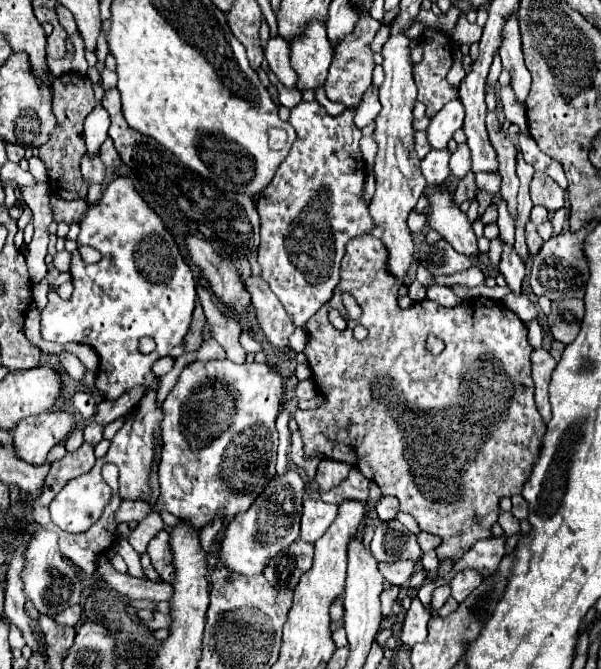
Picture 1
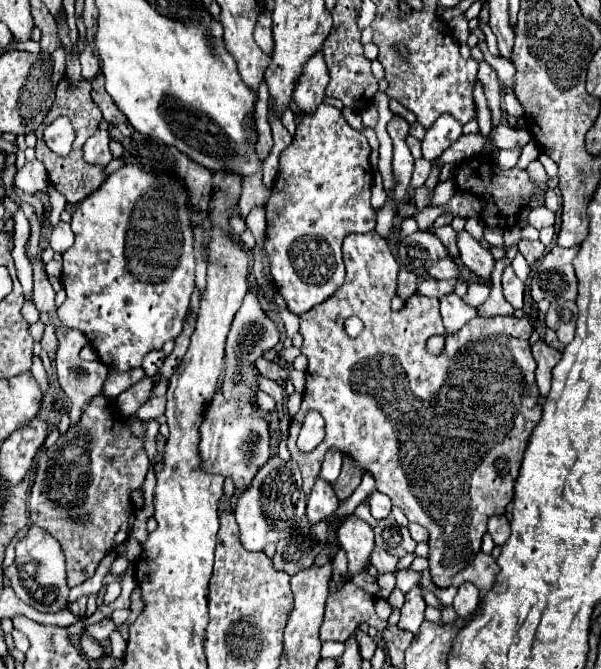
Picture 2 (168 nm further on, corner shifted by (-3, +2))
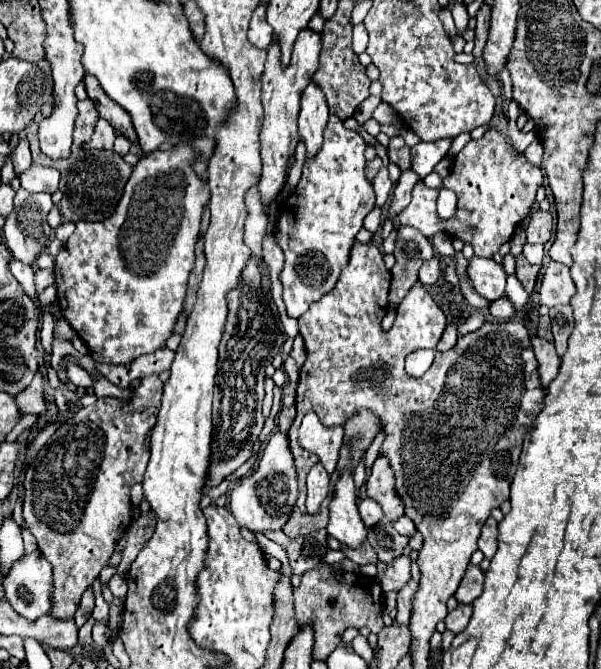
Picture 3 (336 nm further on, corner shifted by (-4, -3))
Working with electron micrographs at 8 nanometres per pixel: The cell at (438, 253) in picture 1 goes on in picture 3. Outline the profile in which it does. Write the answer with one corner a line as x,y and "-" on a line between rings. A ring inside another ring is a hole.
398,227
394,257
396,265
392,269
392,283
388,295
390,309
394,309
406,297
406,293
418,283
418,269
422,261
434,257
434,247
418,229

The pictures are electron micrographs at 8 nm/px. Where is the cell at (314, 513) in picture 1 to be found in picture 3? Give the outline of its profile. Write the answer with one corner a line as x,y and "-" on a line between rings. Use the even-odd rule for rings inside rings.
316,463
310,473
308,473
308,497
306,497
306,509
308,513
316,513
320,503
328,497
328,491
330,491
330,475
328,471
324,469
322,463

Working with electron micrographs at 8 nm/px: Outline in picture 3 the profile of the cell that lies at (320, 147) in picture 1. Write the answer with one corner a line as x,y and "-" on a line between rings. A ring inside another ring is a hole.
330,115
322,149
314,159
304,163
302,179
284,203
276,241
286,255
280,281
288,317
298,319
310,303
336,285
340,271
348,265
354,237
362,229
364,217
374,209
374,191
364,177
364,149
366,143
360,133
346,129
338,117

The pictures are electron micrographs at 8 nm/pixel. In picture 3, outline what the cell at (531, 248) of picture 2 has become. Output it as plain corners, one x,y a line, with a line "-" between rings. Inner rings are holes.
524,255
516,257
516,277
518,277
518,281
524,285
524,289
528,293
532,293
532,289
536,285
538,271
540,271
540,267
538,265
530,265

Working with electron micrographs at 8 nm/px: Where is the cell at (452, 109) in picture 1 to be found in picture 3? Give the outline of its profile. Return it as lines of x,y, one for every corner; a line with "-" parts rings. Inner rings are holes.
434,141
434,143
418,143
410,149
412,155
412,167
414,173
418,173
420,179
424,179
428,173
432,173
434,165
446,157
448,149
450,149
450,141

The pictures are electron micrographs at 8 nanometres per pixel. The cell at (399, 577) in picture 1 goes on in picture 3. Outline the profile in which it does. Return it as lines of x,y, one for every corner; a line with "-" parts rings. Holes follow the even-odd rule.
364,541
358,549
352,549
352,547
342,545
342,547
340,547
340,551
342,551
350,561
354,561
356,565
376,563
376,553
374,553
374,549
368,545
368,541

